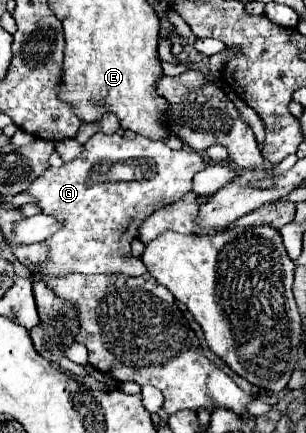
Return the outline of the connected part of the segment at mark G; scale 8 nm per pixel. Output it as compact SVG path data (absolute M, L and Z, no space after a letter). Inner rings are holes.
M93 134L85 144L81 154L63 164L61 168L47 168L39 178L31 182L27 188L27 194L33 196L37 202L37 208L43 214L55 216L61 224L59 232L51 234L47 238L47 260L39 264L39 272L45 276L67 276L73 272L81 274L125 274L125 276L141 276L145 272L145 264L141 260L135 260L131 256L131 240L139 236L139 228L151 212L157 212L159 208L177 202L187 190L193 180L193 174L203 170L205 162L197 152L189 150L171 150L163 142L147 140L145 136L125 138L121 134ZM117 162L129 164L133 170L133 180L117 180L109 174L109 168L117 168Z

